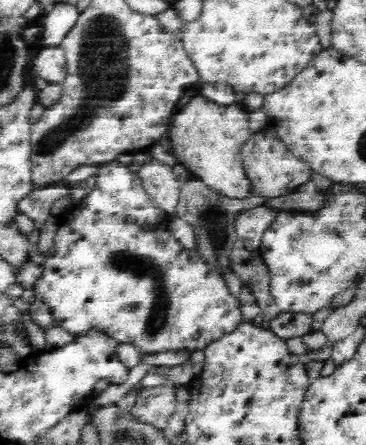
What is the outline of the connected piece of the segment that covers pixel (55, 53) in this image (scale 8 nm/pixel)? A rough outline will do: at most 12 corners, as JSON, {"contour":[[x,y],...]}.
{"contour":[[61,46],[42,47],[33,70],[49,84],[67,75]]}

